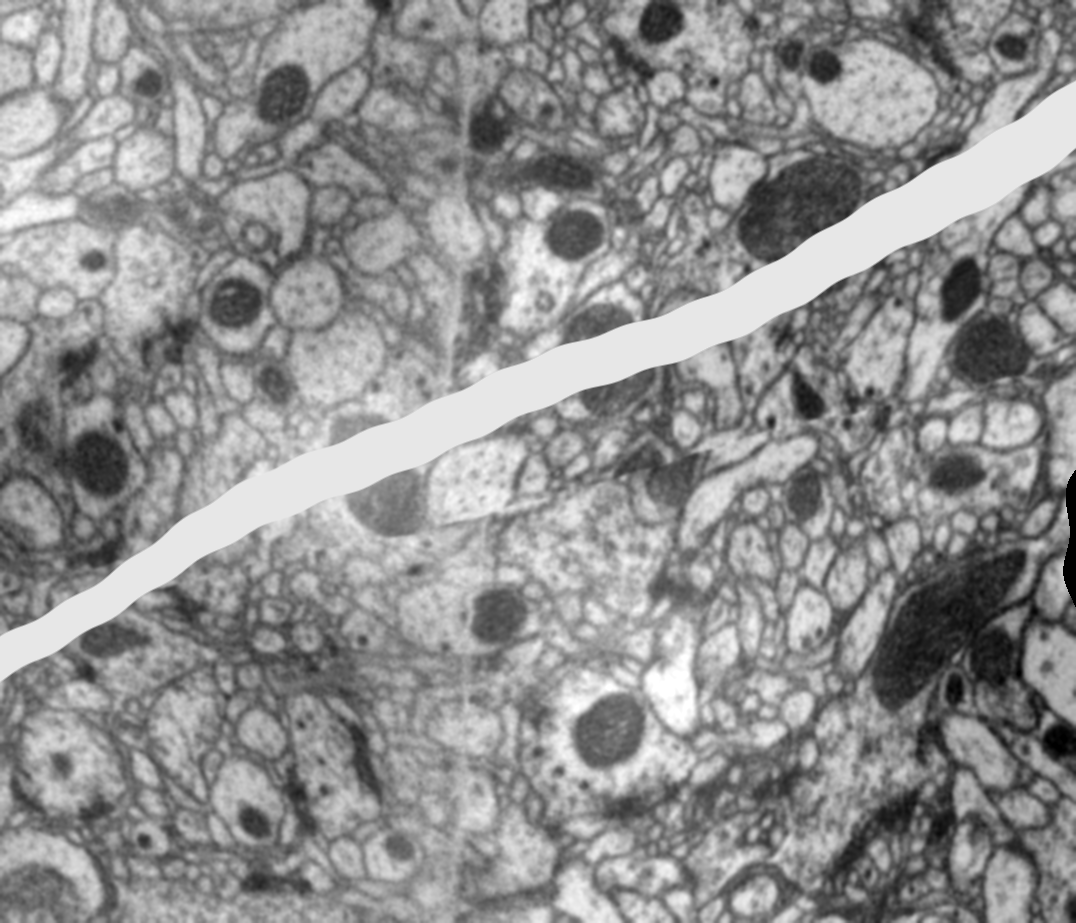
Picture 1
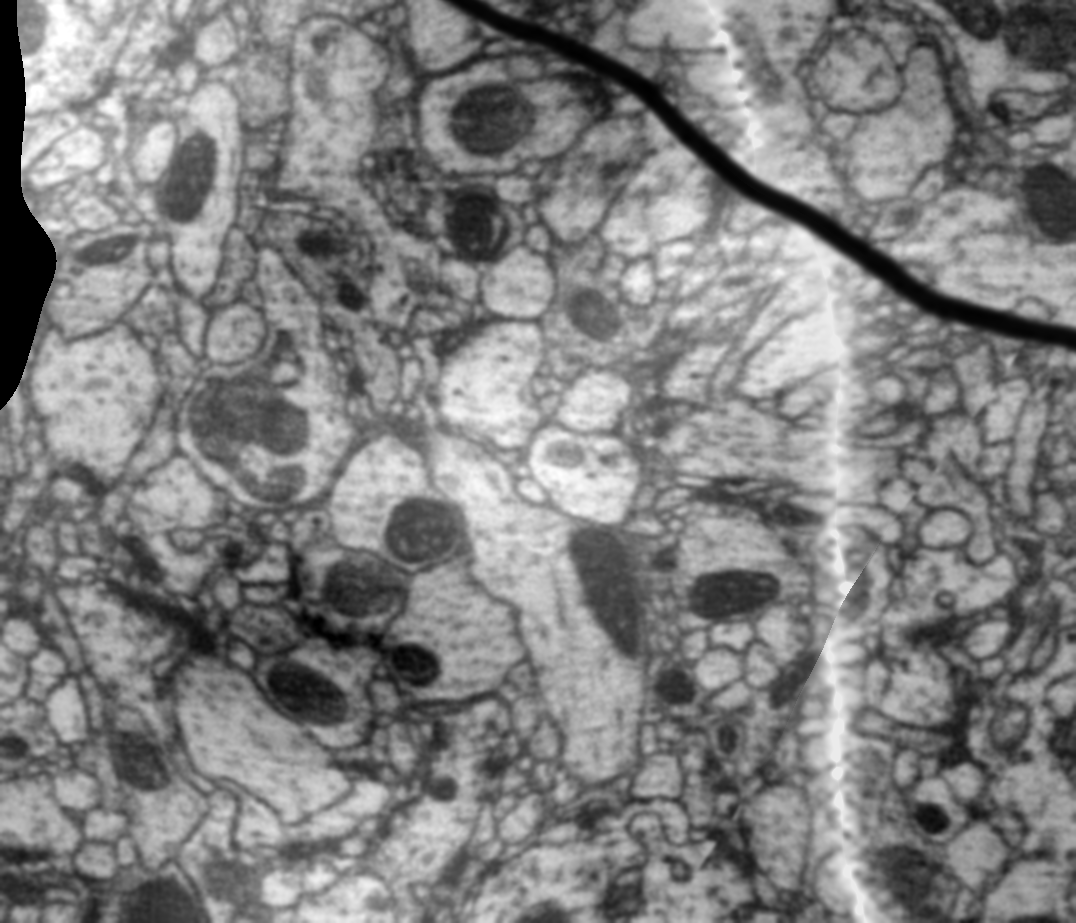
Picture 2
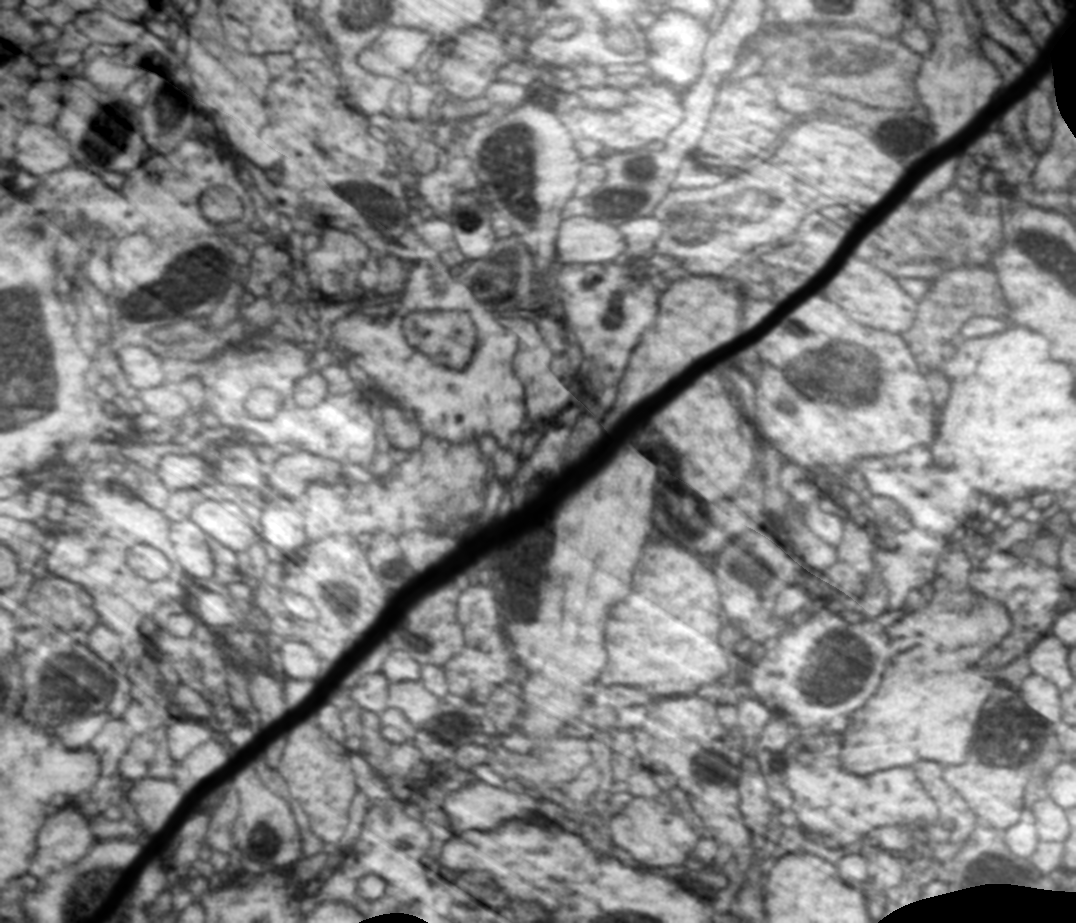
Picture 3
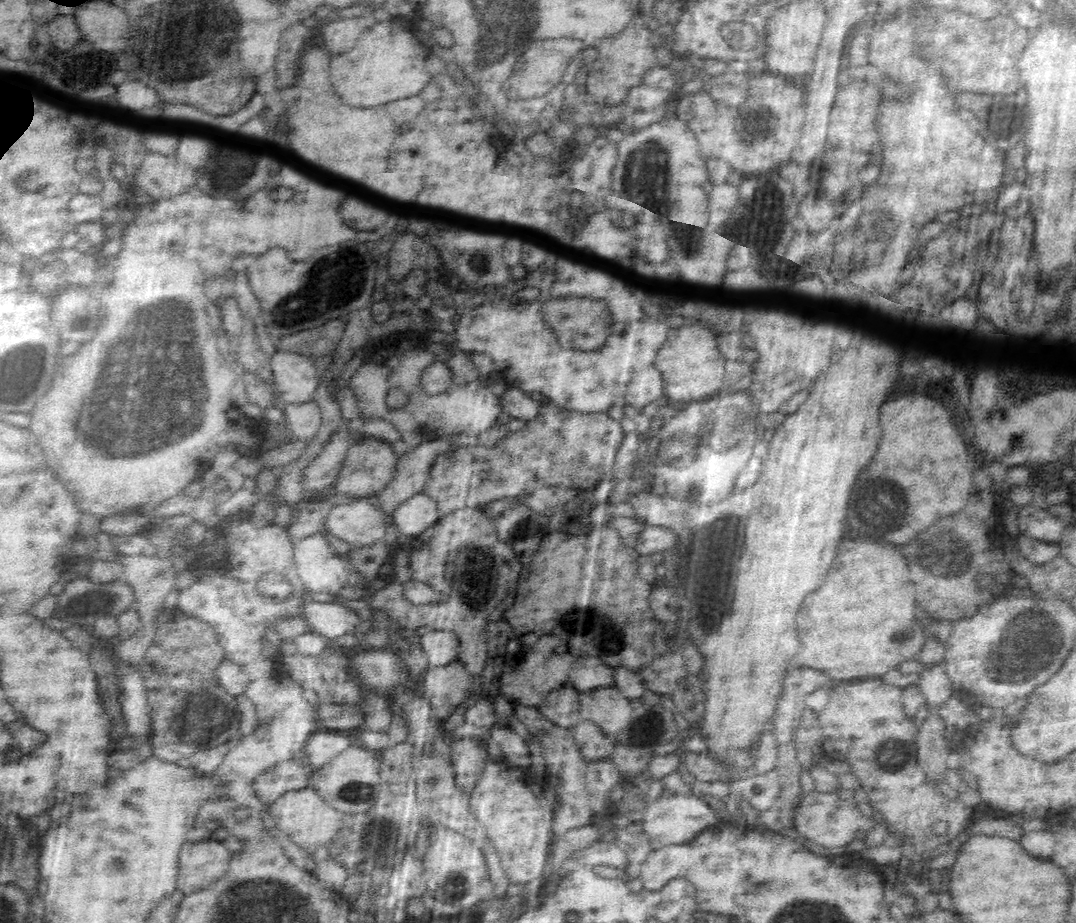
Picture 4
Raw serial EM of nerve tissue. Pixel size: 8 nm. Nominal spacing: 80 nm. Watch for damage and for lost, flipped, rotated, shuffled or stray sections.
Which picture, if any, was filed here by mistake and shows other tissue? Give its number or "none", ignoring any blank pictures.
1

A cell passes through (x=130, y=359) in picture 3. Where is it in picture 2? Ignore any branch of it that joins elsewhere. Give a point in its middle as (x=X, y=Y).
(x=1003, y=401)

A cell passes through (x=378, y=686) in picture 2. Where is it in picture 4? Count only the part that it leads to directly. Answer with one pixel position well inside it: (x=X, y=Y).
(x=935, y=684)

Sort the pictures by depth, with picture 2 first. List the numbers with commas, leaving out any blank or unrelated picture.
2, 4, 3

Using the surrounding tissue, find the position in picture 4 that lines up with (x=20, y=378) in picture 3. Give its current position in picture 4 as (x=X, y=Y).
(x=167, y=395)

